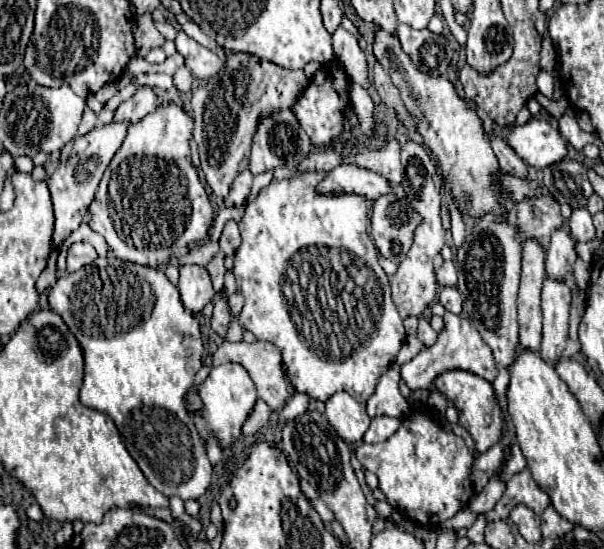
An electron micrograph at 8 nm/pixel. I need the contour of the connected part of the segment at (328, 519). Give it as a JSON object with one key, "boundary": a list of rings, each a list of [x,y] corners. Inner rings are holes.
{"boundary":[[[313,499],[313,501],[311,501],[311,505],[317,509],[317,513],[321,515],[321,519],[323,519],[327,525],[335,521],[335,519],[333,519],[333,513],[331,513],[331,509],[329,509],[329,507],[327,507],[327,505],[325,505],[321,499]]]}

